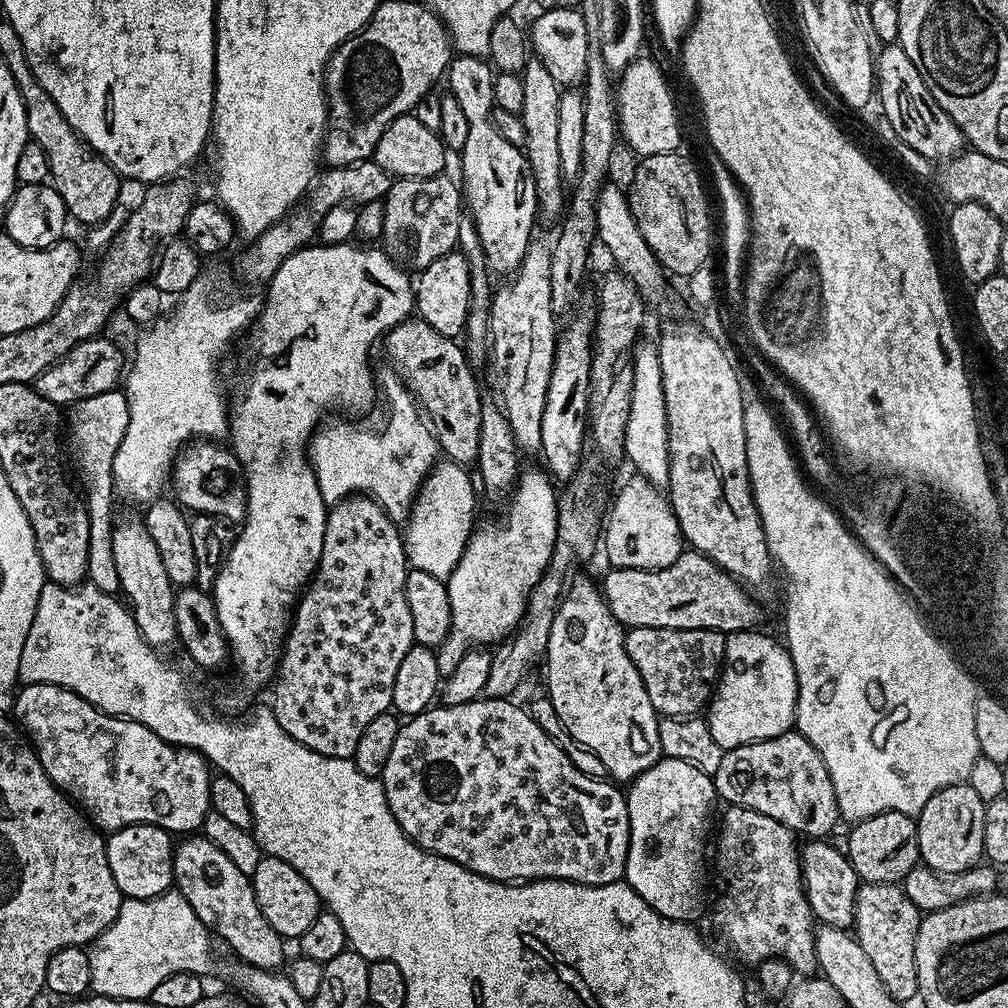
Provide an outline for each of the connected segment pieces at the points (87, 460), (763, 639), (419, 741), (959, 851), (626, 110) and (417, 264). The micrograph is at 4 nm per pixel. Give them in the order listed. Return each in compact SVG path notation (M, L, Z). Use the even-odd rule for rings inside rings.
M113 390L94 394L94 398L82 398L78 402L67 405L66 408L66 448L72 451L72 460L76 463L76 476L80 479L79 487L82 489L82 499L88 509L90 522L90 550L86 558L88 574L87 583L93 584L98 590L113 594L120 592L118 570L114 566L114 538L112 529L112 503L118 500L116 479L114 478L114 458L118 454L118 446L122 446L122 438L126 438L126 426L130 426L130 410L128 398L123 391Z
M749 630L746 632L731 633L724 641L724 667L718 677L718 683L714 689L714 695L707 705L706 723L710 734L714 738L714 742L718 742L718 746L722 749L737 748L743 744L752 744L756 740L769 740L775 736L780 736L783 732L789 731L796 723L796 699L798 698L798 682L796 681L796 671L794 670L794 662L790 658L787 647L783 643L780 644L776 640L771 640L768 636L763 636L760 630Z
M481 698L465 704L444 704L433 706L417 716L405 719L398 730L398 738L394 738L394 746L390 750L390 759L386 761L386 770L382 777L386 802L394 814L400 829L412 841L435 856L450 858L471 872L501 882L527 882L530 880L573 880L575 884L615 884L624 880L624 867L628 857L628 801L625 793L620 792L615 783L607 779L595 780L570 762L566 754L534 722L527 707L511 704L508 698Z
M960 782L938 789L921 808L919 805L915 821L921 861L936 872L961 872L981 863L985 803L966 782Z
M637 58L629 68L624 69L618 91L618 132L637 152L637 157L653 156L675 152L680 144L680 124L676 121L676 104L668 89L664 72L652 60Z
M448 174L409 180L393 179L392 189L383 201L382 247L405 269L419 270L430 266L430 262L438 262L438 258L457 247L459 218L462 215L462 188Z

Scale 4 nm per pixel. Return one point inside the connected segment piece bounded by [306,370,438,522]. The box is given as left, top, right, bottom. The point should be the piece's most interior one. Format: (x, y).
(390, 466)

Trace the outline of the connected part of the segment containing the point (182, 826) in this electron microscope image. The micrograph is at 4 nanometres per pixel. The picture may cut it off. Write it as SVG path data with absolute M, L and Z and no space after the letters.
M24 684L23 687L15 693L14 696L14 713L19 727L26 733L27 739L36 750L36 757L42 762L42 770L46 770L48 777L55 782L57 788L75 802L86 813L89 820L97 829L111 834L119 828L125 828L131 824L153 824L159 828L165 828L167 832L173 834L192 834L197 830L203 829L204 819L212 807L210 802L210 786L212 785L213 769L210 767L204 755L196 752L193 748L178 748L176 745L158 738L146 726L142 726L133 720L122 720L118 716L107 716L104 712L99 712L90 702L86 702L78 694L66 690L62 686L53 684Z

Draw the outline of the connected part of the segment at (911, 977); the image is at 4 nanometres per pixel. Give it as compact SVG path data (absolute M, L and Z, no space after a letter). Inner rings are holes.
M861 883L856 901L854 902L854 935L862 950L866 950L866 958L870 958L874 966L874 974L882 978L882 986L898 1002L916 1000L920 987L918 986L918 966L916 965L916 943L922 913L910 898L906 898L900 884L866 884Z

